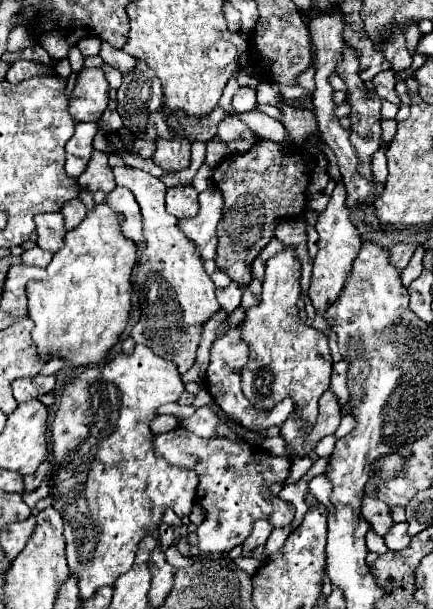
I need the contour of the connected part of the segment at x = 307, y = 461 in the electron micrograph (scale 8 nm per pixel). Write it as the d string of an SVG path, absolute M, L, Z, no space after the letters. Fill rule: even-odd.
M294 456L291 465L291 473L293 472L293 475L290 474L287 485L298 482L308 472L311 466L312 460L309 457L300 458Z

